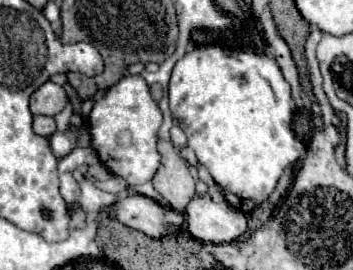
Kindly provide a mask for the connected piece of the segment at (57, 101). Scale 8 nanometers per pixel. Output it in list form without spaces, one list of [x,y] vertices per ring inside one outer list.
[[[45,82],[31,94],[31,112],[43,116],[55,116],[65,108],[67,96],[61,86],[53,82]]]

